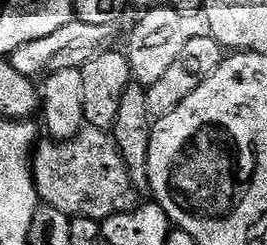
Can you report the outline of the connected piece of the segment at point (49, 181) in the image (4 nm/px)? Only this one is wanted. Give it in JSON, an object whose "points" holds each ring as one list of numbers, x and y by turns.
{"points":[[87,125,76,137,45,142,39,142,32,152,34,188,45,206,60,209,60,213,71,217,92,217,99,221,138,206,140,196,134,190,132,177,128,177,128,165,124,165,124,157,120,157,120,149,110,131,101,131]]}

